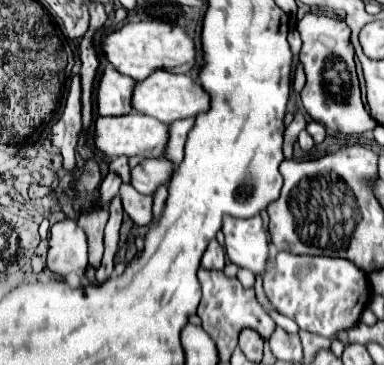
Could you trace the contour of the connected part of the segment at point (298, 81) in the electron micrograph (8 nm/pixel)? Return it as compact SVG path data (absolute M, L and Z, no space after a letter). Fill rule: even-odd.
M298 60L294 69L292 86L291 86L292 90L299 95L300 92L302 91L302 88L305 85L305 82L306 82L306 77L304 69L302 63L300 62L300 60Z

